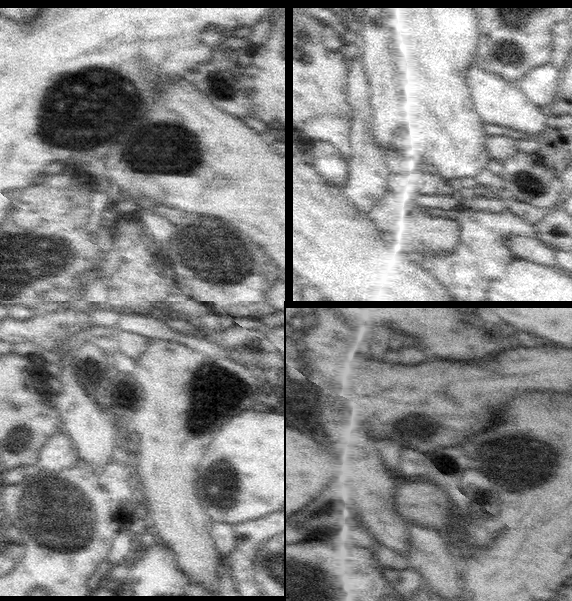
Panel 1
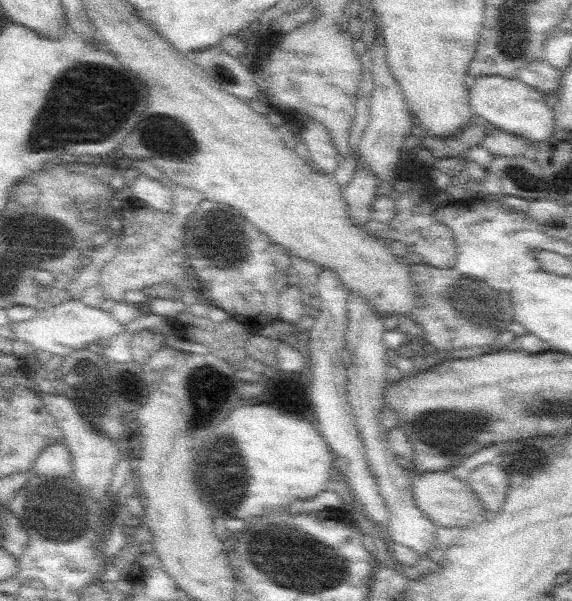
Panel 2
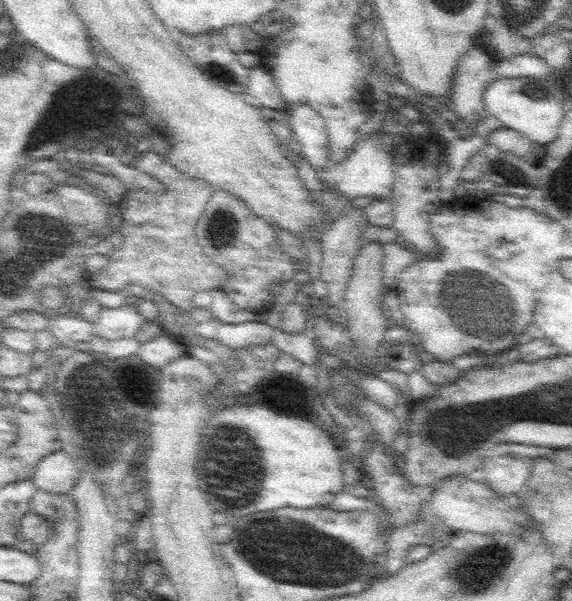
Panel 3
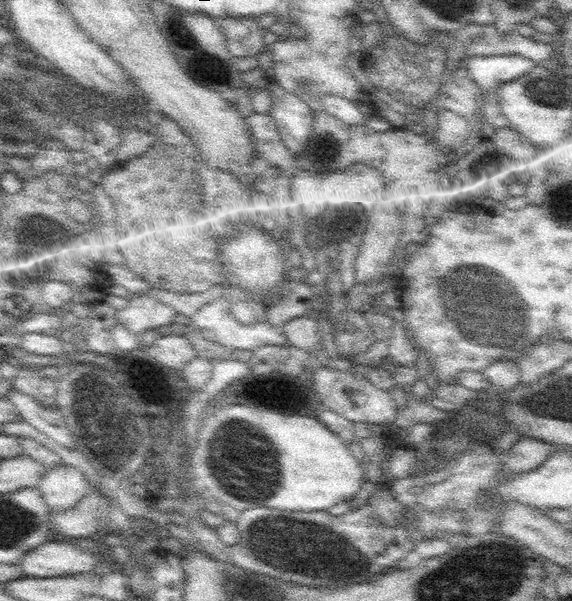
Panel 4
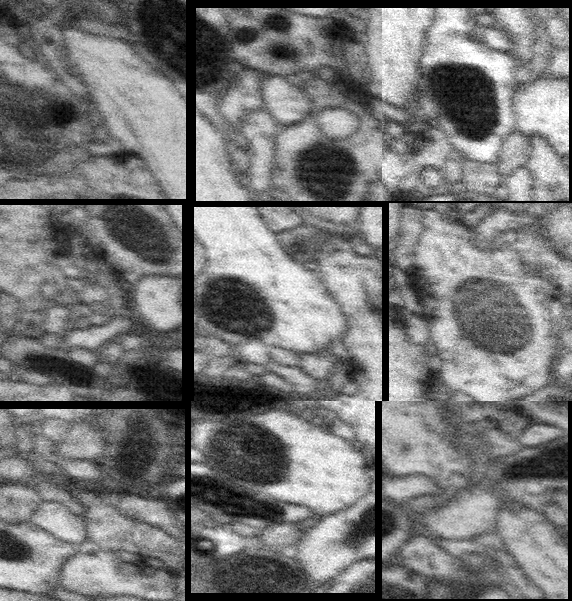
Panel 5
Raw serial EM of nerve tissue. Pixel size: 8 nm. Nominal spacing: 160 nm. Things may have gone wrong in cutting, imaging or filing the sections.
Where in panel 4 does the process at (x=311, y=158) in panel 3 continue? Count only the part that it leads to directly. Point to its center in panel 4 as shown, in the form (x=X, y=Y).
(x=294, y=119)

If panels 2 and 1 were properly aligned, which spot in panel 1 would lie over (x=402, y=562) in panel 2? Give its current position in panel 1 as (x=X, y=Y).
(x=408, y=568)

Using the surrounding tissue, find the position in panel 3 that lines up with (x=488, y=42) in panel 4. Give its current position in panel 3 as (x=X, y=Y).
(x=493, y=41)

